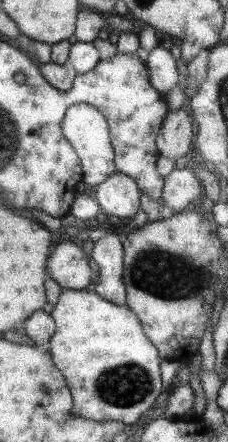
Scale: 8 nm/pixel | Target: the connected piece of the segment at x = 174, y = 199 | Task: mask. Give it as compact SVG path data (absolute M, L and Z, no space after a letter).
M174 169L164 178L162 204L166 214L178 214L202 198L202 186L193 169Z

